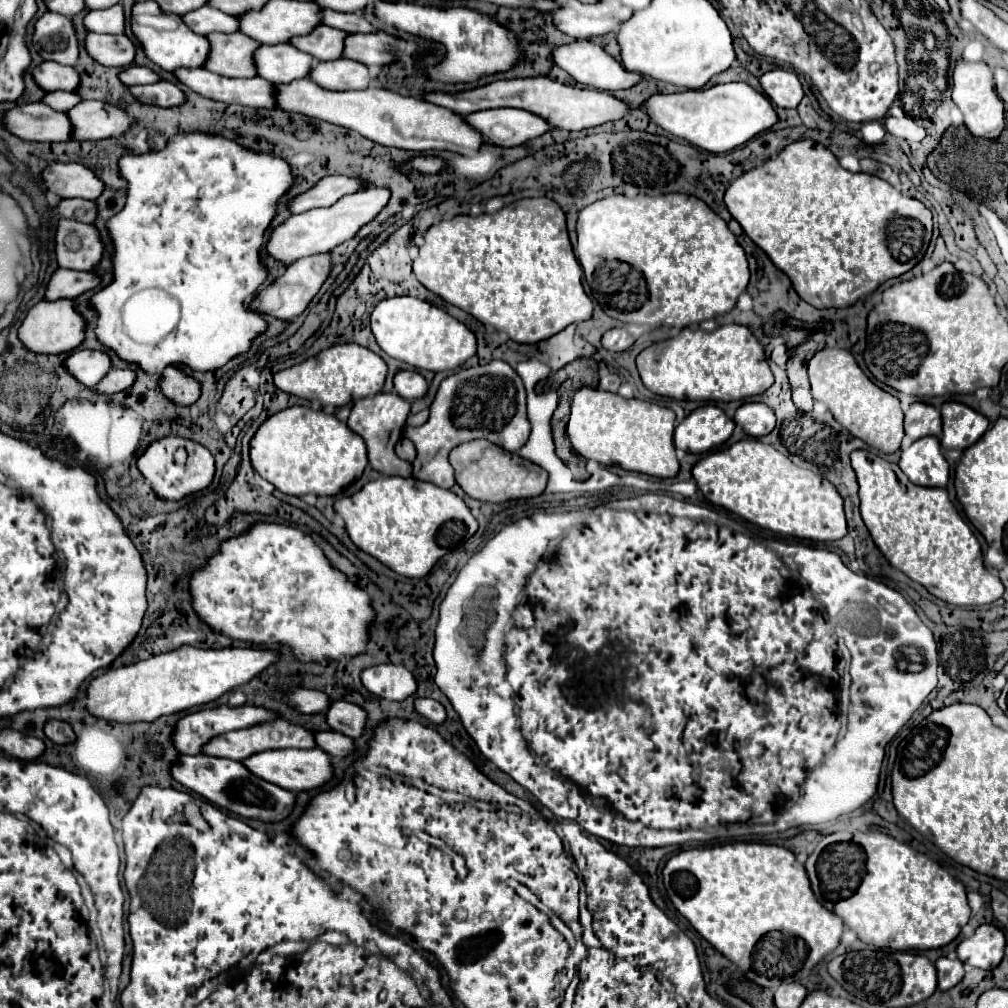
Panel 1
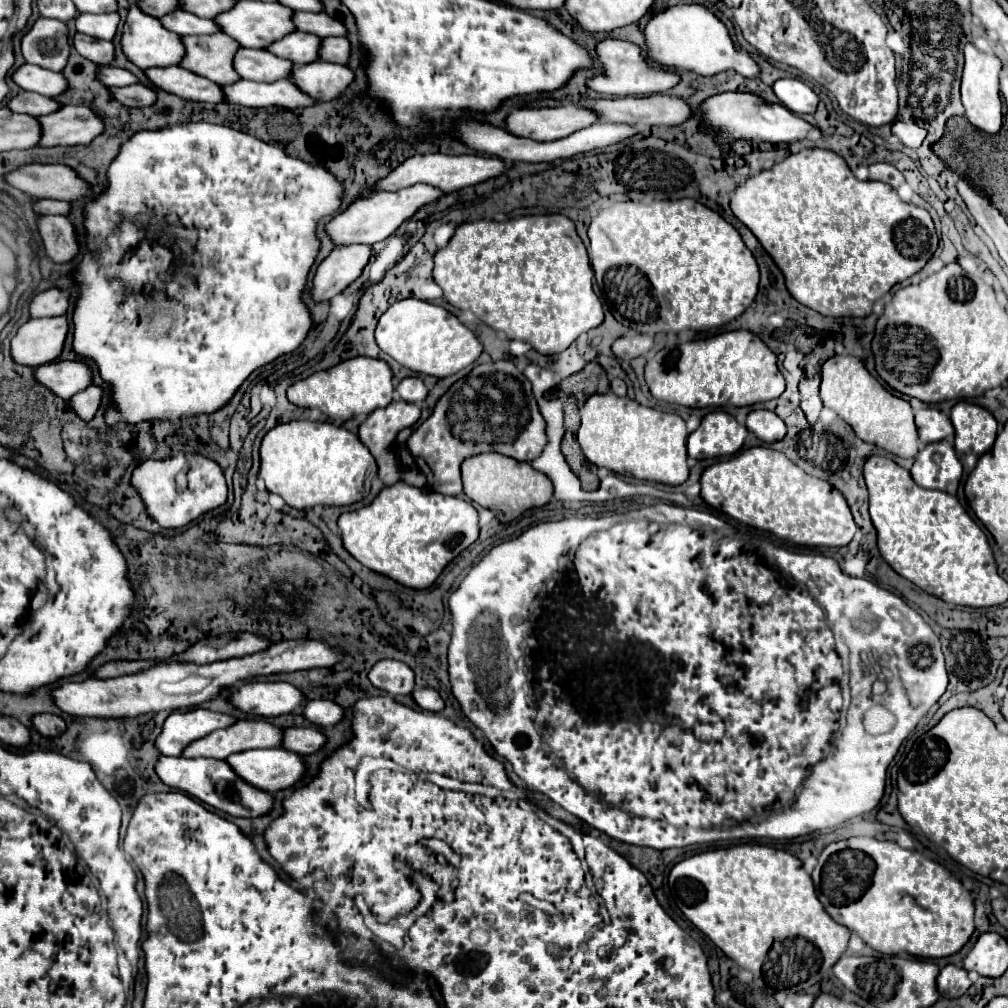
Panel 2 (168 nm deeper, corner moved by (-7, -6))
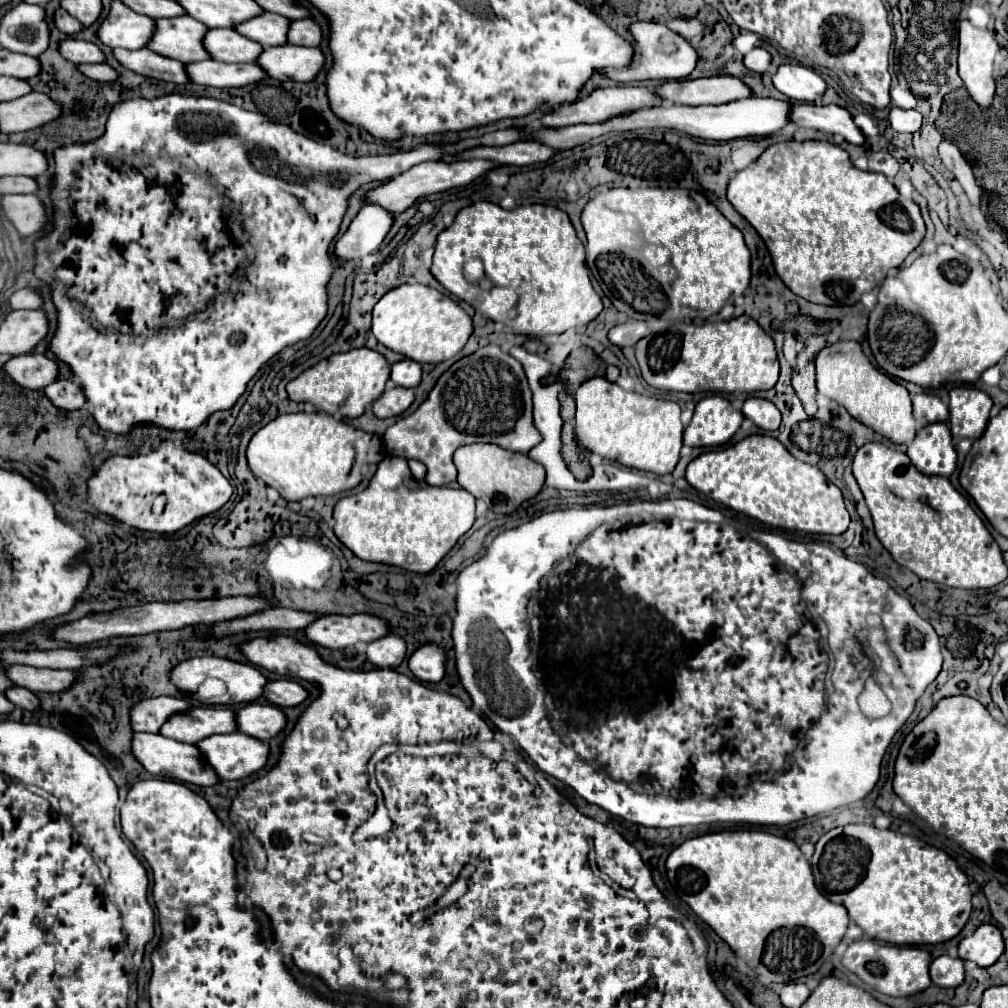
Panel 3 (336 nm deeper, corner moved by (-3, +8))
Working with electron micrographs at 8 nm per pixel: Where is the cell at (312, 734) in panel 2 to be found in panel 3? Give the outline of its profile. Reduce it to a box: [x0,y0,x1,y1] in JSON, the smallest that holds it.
[236,702,286,742]

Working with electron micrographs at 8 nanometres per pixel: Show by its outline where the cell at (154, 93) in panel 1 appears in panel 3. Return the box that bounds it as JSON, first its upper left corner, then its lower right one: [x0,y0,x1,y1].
[78,64,118,82]

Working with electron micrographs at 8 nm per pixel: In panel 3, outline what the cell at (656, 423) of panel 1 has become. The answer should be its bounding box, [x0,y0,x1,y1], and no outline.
[574,378,682,474]

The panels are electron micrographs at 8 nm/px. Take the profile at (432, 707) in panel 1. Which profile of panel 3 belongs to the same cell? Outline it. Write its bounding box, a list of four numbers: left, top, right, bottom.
[408,642,446,682]

